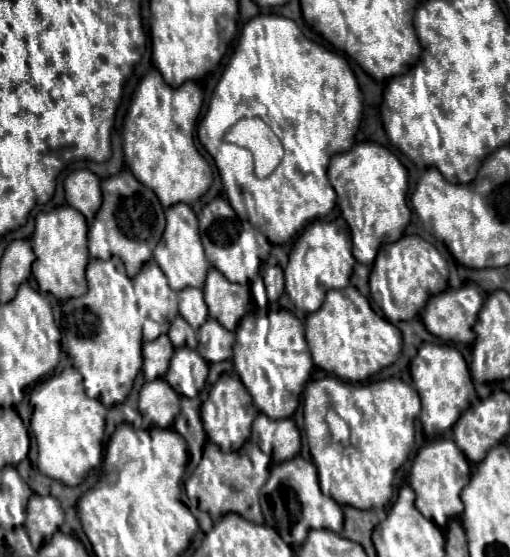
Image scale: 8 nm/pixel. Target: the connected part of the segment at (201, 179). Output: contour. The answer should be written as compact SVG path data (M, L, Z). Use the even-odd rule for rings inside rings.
M152 69L140 81L128 109L123 125L126 165L142 185L148 185L160 197L164 207L176 203L192 205L212 185L212 167L194 145L194 133L202 104L203 93L198 83L186 81L180 87L170 87L164 83L160 73Z

